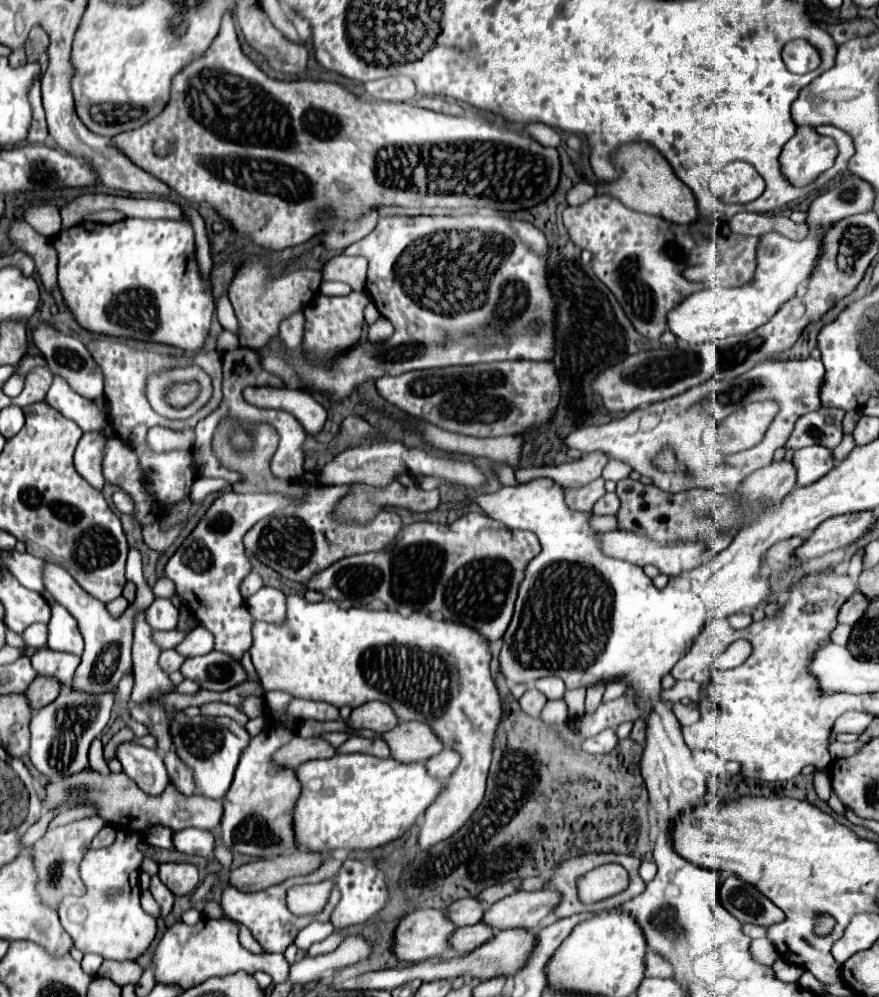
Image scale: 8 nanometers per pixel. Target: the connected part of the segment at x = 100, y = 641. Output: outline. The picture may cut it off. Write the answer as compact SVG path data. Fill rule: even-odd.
M45 564L45 586L51 592L51 596L61 606L65 606L69 614L77 620L79 632L85 640L85 652L77 668L73 688L89 692L89 694L103 694L107 690L115 690L119 680L131 672L131 642L133 642L133 628L135 628L135 612L131 612L131 608L145 610L155 600L151 588L143 580L143 584L137 588L135 600L127 606L127 610L121 616L115 618L109 614L103 602L83 592L83 588L79 588L79 584L75 584L75 580L61 566Z

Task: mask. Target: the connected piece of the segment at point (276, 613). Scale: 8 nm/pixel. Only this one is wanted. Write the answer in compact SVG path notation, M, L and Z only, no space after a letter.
M261 588L257 594L247 598L247 610L253 620L281 624L285 620L285 594L277 588Z

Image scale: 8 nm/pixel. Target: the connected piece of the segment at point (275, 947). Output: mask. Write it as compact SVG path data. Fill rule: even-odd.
M327 856L327 860L323 860L323 864L319 864L319 868L315 868L315 872L309 872L307 876L287 878L285 882L275 884L275 886L269 886L269 888L259 890L259 892L247 892L247 894L245 894L245 892L229 886L229 888L223 890L223 898L221 898L223 912L225 912L229 918L245 924L245 926L249 928L249 932L253 934L253 938L261 944L261 948L263 948L265 952L285 952L287 946L289 946L289 944L295 940L295 936L299 934L299 930L303 930L307 924L311 924L311 922L327 922L329 916L331 916L331 912L333 912L333 908L335 908L335 904L337 904L337 900L339 900L339 898L337 898L337 888L333 886L331 898L329 898L329 902L327 902L327 906L325 906L323 912L319 912L319 914L315 914L315 916L301 916L301 918L299 918L299 916L293 916L293 914L287 910L285 892L287 892L291 886L295 886L295 884L315 884L315 882L329 880L329 878L333 880L333 878L335 878L335 872L339 872L339 868L341 868L341 862L335 860L335 858L331 858L331 856Z

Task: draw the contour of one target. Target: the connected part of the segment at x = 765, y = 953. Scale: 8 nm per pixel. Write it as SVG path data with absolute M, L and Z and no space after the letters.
M759 938L759 940L753 940L751 942L751 954L757 962L765 964L765 966L771 966L777 958L777 952L775 952L775 946L771 944L771 940L767 938Z

